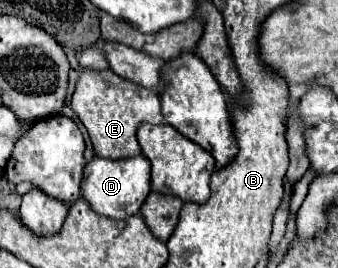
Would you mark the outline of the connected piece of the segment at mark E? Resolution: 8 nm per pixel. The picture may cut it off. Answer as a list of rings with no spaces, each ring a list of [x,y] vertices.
[[[90,67],[80,69],[76,91],[72,95],[72,109],[88,129],[96,157],[106,159],[128,159],[132,155],[138,155],[140,153],[140,145],[136,141],[138,125],[164,123],[158,93],[128,81],[110,69],[106,71],[96,71]]]

